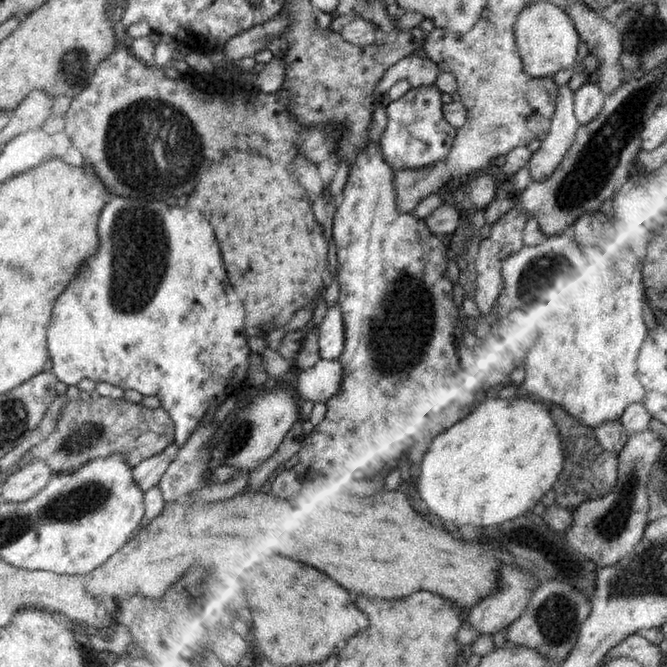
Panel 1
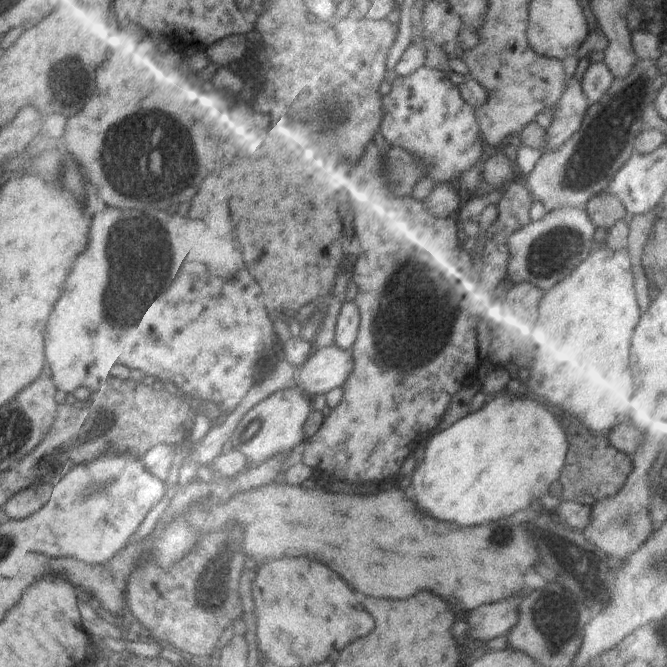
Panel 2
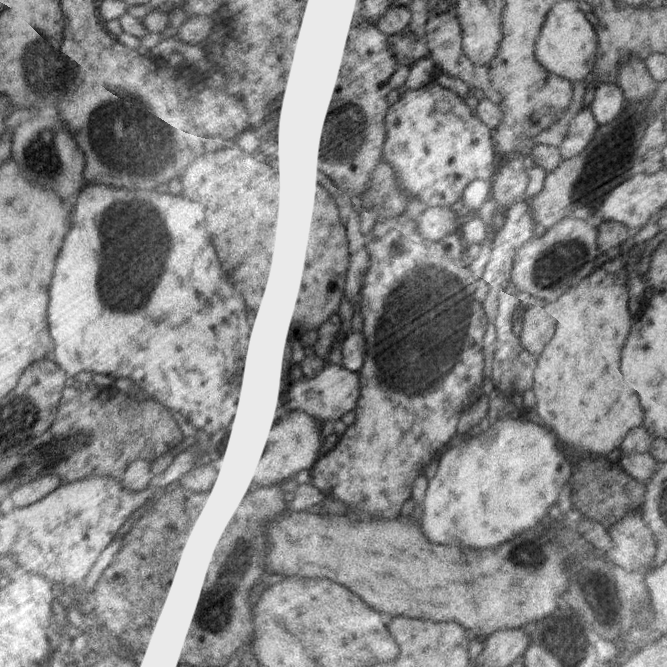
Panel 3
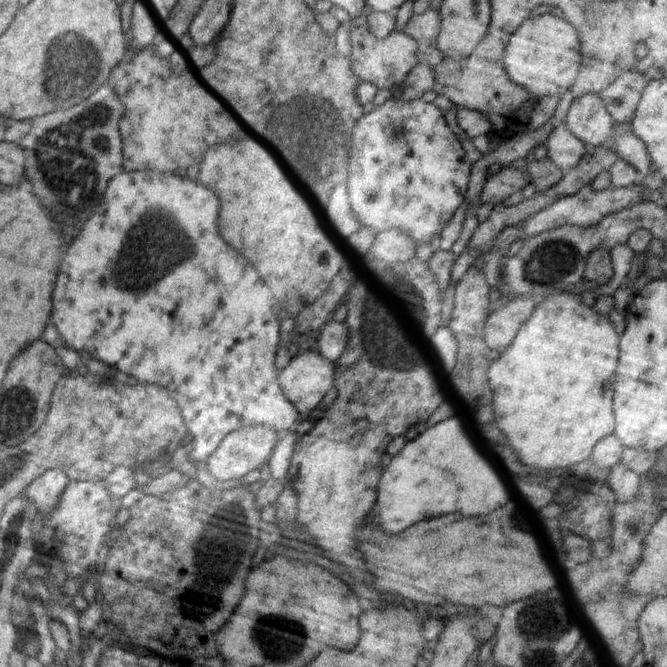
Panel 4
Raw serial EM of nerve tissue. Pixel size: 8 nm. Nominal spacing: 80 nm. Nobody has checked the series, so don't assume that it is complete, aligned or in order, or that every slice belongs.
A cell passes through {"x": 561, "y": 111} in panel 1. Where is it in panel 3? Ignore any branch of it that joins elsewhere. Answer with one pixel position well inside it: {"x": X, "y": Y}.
{"x": 584, "y": 126}

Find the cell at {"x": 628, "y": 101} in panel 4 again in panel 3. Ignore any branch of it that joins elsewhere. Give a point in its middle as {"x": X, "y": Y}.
{"x": 634, "y": 77}

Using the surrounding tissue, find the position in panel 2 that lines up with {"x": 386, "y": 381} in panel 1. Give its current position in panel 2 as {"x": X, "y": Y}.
{"x": 405, "y": 365}

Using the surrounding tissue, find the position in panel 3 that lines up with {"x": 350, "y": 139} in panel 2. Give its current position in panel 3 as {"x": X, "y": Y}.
{"x": 356, "y": 156}

